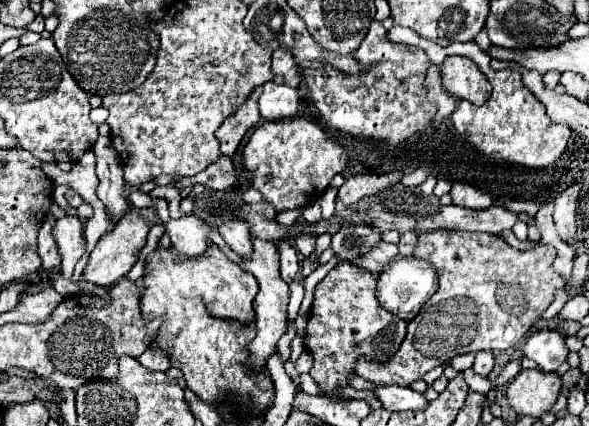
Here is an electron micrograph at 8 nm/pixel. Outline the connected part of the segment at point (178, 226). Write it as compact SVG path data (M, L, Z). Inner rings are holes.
M196 214L184 216L180 220L168 220L168 222L158 220L156 224L164 226L164 232L170 236L172 246L178 252L188 256L204 254L206 240L208 240L208 226Z

